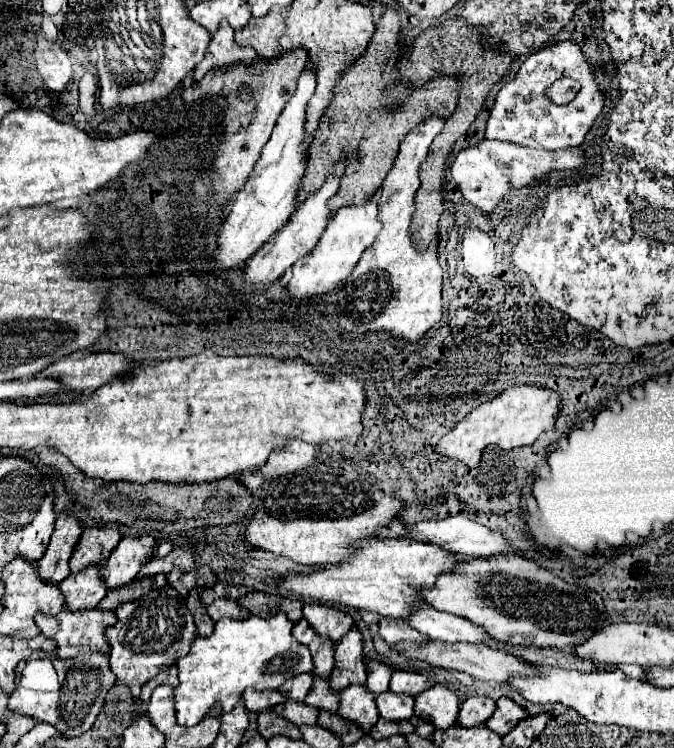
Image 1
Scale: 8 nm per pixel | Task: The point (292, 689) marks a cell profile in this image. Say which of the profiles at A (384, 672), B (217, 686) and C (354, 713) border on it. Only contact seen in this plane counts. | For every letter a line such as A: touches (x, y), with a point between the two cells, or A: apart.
A: apart
B: touches (292, 676)
C: apart

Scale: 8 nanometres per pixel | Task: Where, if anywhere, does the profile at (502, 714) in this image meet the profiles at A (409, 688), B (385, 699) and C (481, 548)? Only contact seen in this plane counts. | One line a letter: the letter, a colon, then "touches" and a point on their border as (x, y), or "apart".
A: apart
B: apart
C: apart

